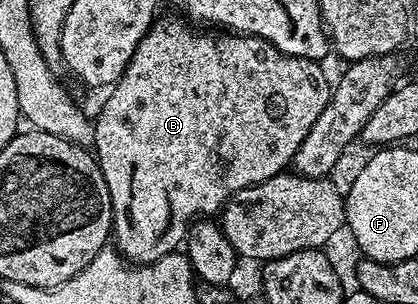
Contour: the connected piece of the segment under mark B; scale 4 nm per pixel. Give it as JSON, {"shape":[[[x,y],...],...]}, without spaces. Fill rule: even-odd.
{"shape":[[[157,16],[148,33],[138,43],[126,71],[122,71],[116,84],[107,90],[108,98],[105,99],[100,114],[94,117],[92,145],[96,162],[102,171],[102,179],[106,179],[106,187],[110,191],[114,245],[120,256],[130,259],[133,265],[152,265],[167,253],[177,252],[185,244],[188,226],[197,220],[198,215],[219,214],[228,200],[238,191],[248,189],[252,185],[260,185],[266,179],[285,172],[291,166],[298,147],[302,147],[302,139],[306,139],[310,127],[318,123],[318,115],[326,111],[326,103],[330,103],[334,88],[333,82],[331,80],[328,82],[328,77],[324,74],[325,66],[319,61],[286,55],[261,37],[243,35],[215,37],[212,34],[215,32],[193,27],[183,16],[180,17]]]}

